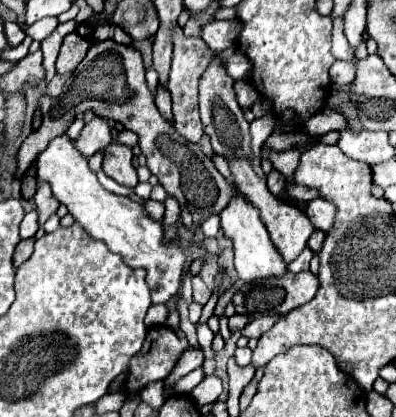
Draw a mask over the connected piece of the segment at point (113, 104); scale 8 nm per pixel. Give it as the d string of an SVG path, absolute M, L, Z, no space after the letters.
M91 40L85 58L79 62L73 76L65 82L63 94L57 98L49 114L43 118L41 128L31 132L31 136L23 140L17 154L17 178L23 176L31 162L47 148L47 144L55 136L67 132L75 114L85 110L93 110L97 116L121 122L127 130L139 136L139 148L141 154L147 158L147 168L151 170L151 174L159 178L159 184L167 190L167 194L177 198L177 202L181 204L183 224L187 228L195 230L211 214L221 214L221 210L227 208L229 200L237 196L235 184L227 182L219 174L215 164L197 148L197 144L187 142L181 134L173 130L169 122L161 118L153 102L153 94L147 90L145 84L145 66L141 52L133 46L117 44L115 40Z

